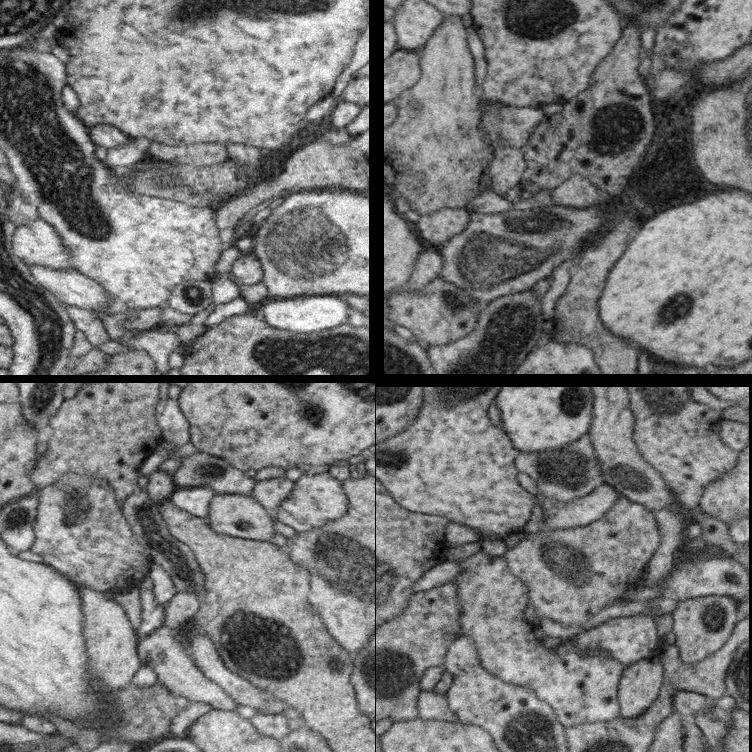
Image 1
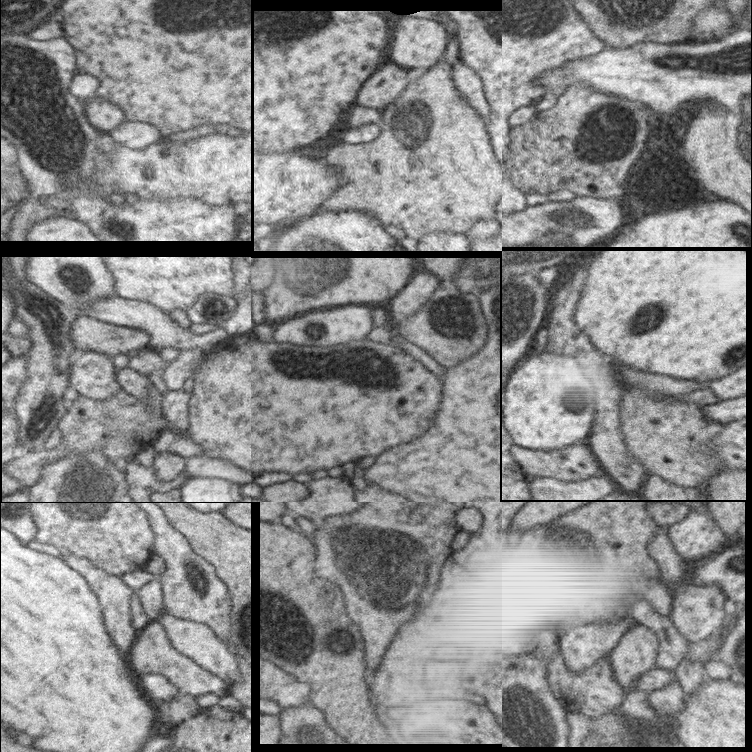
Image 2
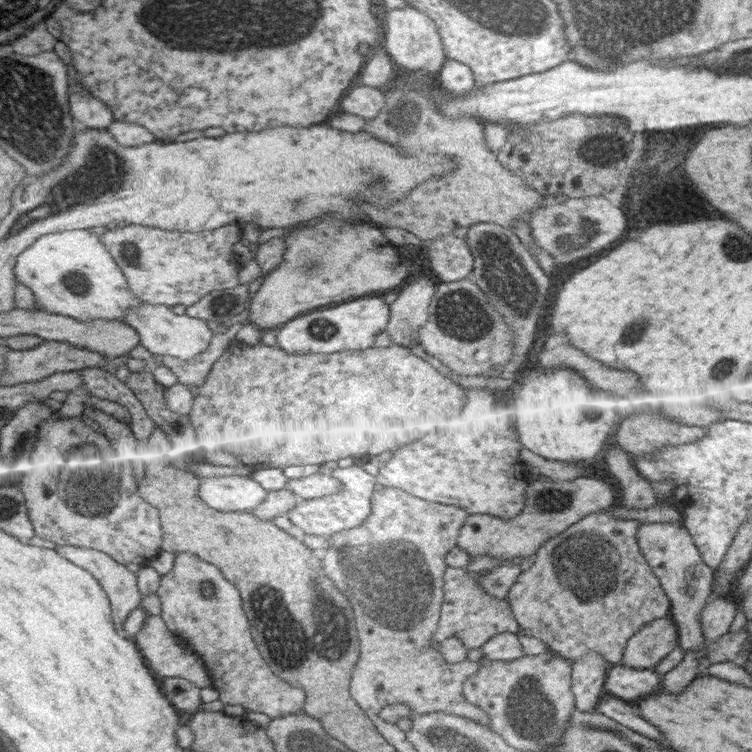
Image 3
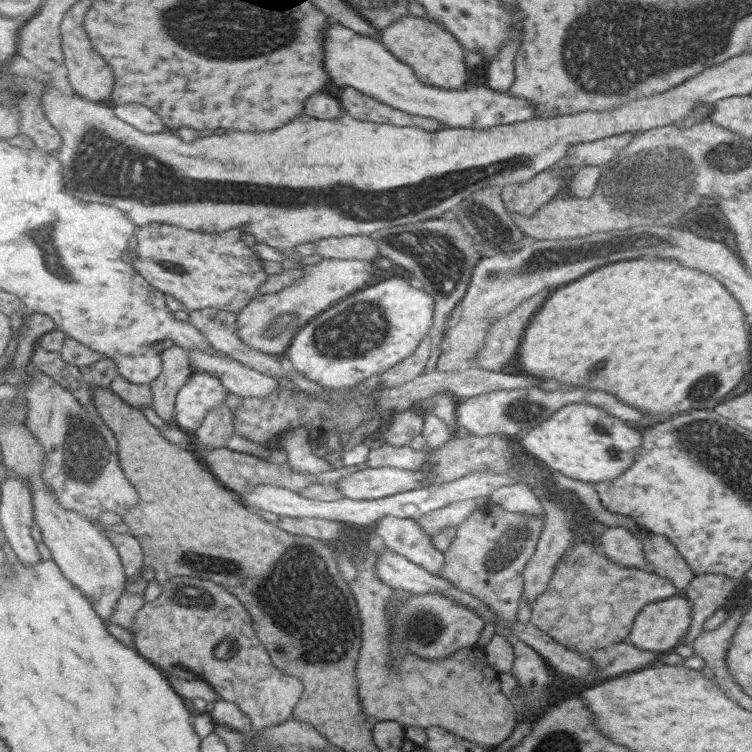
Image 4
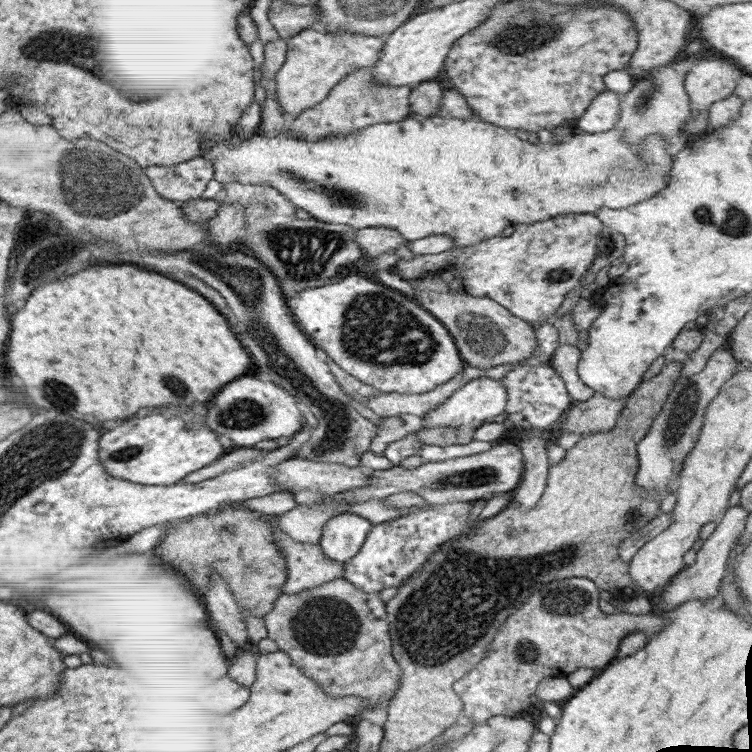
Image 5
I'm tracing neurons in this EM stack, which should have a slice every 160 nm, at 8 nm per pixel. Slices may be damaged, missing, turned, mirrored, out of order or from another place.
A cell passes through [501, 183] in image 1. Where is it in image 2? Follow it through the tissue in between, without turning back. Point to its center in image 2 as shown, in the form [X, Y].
[517, 23]

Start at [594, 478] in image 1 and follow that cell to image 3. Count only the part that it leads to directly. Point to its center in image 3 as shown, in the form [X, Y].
[555, 470]

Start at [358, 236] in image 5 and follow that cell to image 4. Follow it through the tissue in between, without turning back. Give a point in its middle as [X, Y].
[361, 248]

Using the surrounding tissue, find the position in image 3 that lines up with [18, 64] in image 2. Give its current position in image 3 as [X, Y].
[13, 75]

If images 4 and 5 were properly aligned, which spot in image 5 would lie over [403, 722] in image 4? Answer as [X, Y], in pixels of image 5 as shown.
[348, 722]

